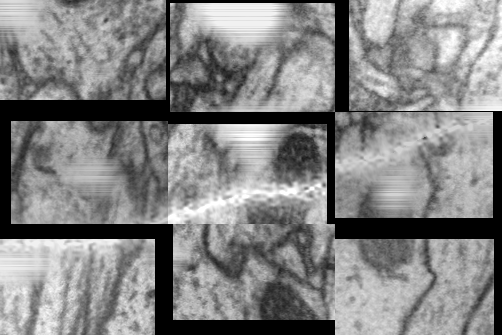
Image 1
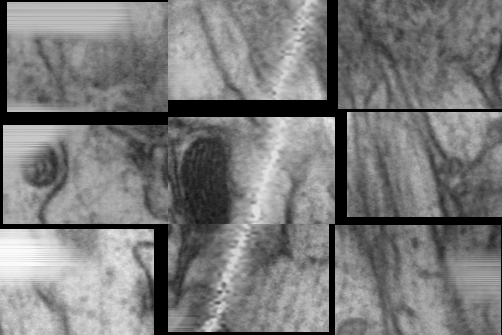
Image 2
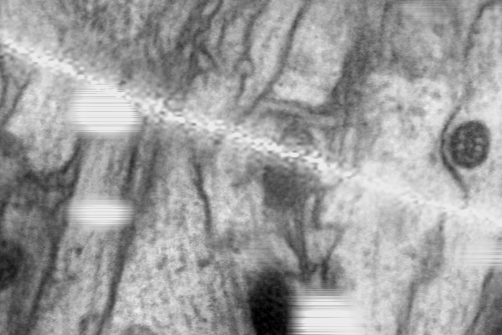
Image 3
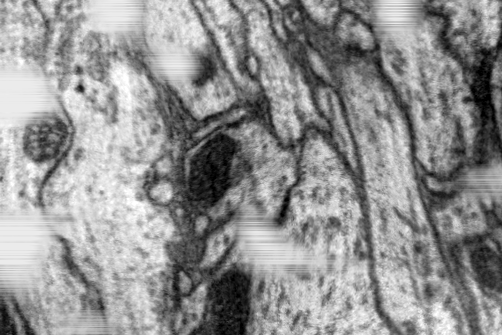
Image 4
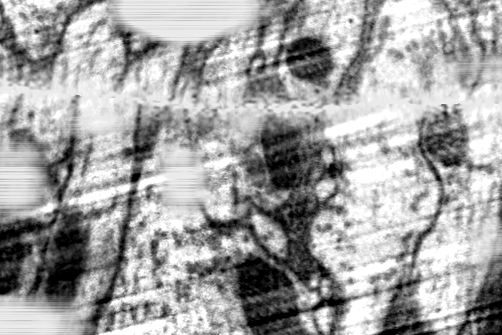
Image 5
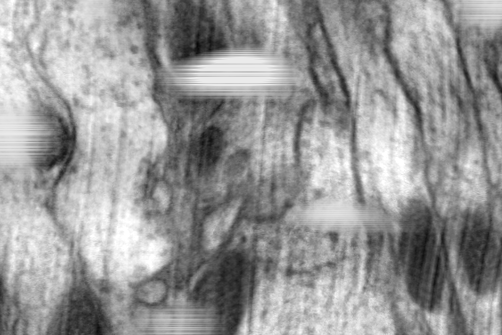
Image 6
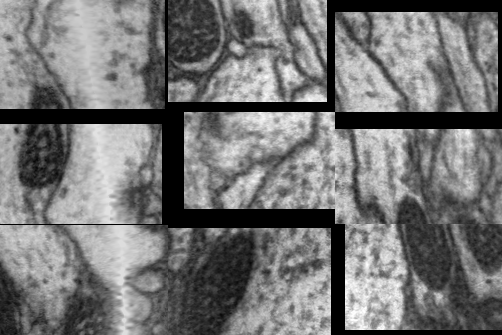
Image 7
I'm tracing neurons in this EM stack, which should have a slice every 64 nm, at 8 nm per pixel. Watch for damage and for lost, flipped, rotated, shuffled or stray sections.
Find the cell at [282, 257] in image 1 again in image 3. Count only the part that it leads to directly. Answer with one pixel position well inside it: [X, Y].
[277, 246]

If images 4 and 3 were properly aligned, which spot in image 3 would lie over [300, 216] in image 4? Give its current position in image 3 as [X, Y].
[195, 230]

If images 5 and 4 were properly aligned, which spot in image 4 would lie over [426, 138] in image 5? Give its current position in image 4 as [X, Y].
[66, 136]

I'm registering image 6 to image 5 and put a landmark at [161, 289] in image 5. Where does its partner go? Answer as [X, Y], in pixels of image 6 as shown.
[329, 289]

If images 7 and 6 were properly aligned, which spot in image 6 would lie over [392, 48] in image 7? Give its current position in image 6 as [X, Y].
[408, 46]

